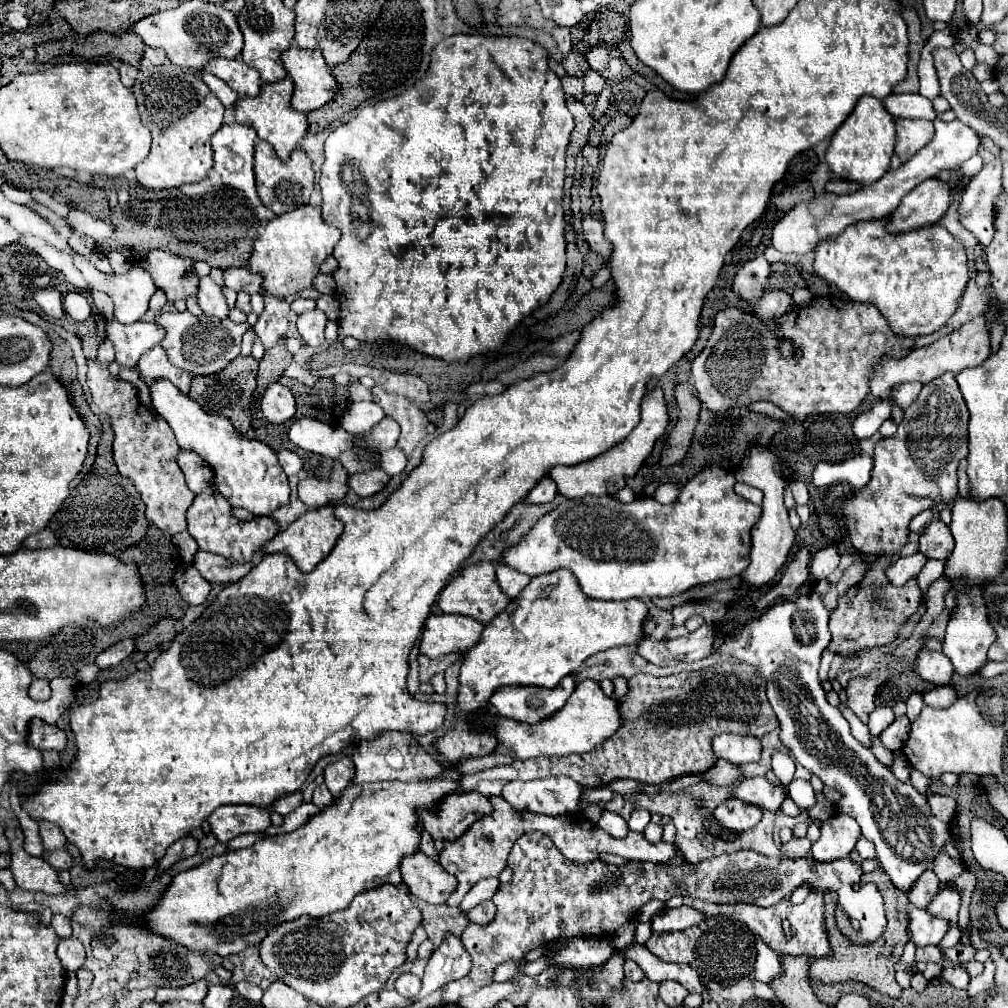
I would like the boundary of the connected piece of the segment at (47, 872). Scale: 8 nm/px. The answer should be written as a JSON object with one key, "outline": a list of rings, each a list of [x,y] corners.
{"outline":[[[6,829],[10,841],[10,871],[20,889],[44,891],[44,893],[64,893],[66,887],[58,881],[58,871],[52,869],[44,859],[32,857],[22,849],[22,829]]]}

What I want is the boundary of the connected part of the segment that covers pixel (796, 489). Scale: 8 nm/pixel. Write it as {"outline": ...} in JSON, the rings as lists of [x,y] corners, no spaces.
{"outline":[[[791,481],[789,487],[792,495],[794,495],[796,505],[804,505],[804,503],[808,503],[808,489],[806,489],[806,485],[804,485],[802,481]]]}

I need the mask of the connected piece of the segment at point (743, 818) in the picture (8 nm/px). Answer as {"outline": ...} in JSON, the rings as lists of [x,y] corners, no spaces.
{"outline":[[[728,799],[726,803],[718,805],[712,815],[716,817],[716,821],[722,827],[726,827],[734,833],[744,833],[744,831],[748,831],[760,823],[762,809],[758,809],[756,805],[742,803],[738,799]]]}

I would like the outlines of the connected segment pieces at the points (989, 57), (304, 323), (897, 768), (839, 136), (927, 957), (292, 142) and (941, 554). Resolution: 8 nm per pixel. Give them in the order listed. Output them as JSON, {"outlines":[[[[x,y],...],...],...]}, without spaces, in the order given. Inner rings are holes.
{"outlines":[[[[978,39],[974,40],[971,47],[974,49],[976,61],[978,61],[978,63],[986,63],[986,65],[990,65],[990,67],[996,65],[996,61],[998,61],[998,53],[994,51],[994,47],[981,44]]],[[[320,309],[306,311],[298,317],[298,333],[302,341],[310,347],[320,347],[324,343],[324,325],[326,325],[326,315]]],[[[902,751],[894,753],[894,769],[892,769],[892,773],[898,777],[898,781],[910,783],[910,771],[912,771],[912,767],[908,765],[906,757],[902,755]]],[[[864,95],[858,99],[854,111],[848,115],[848,119],[838,127],[838,131],[832,135],[830,147],[826,151],[826,163],[830,171],[844,181],[854,181],[858,185],[870,185],[886,175],[890,169],[890,159],[894,155],[894,117],[884,109],[884,105]]],[[[918,947],[916,949],[916,963],[940,963],[942,953],[938,947]]],[[[286,77],[286,79],[276,81],[272,85],[264,85],[258,97],[244,97],[234,107],[236,121],[254,127],[256,133],[258,133],[258,137],[264,139],[264,141],[268,141],[276,149],[276,155],[282,161],[288,161],[290,153],[294,149],[298,149],[300,141],[304,139],[304,135],[308,131],[308,119],[306,119],[306,115],[294,111],[292,105],[290,105],[292,93],[294,93],[294,83],[290,81],[290,77]]],[[[940,519],[930,521],[920,535],[920,549],[918,551],[924,557],[932,557],[932,559],[950,557],[950,553],[954,551],[954,539],[952,539],[948,525],[944,525],[944,521],[940,521]]]]}

